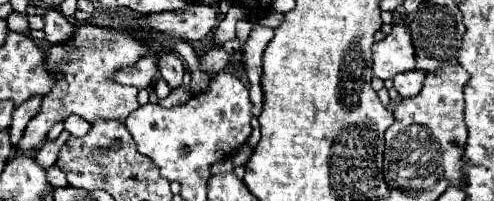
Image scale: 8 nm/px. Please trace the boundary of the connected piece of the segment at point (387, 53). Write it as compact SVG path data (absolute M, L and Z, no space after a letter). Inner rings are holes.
M396 24L392 32L372 46L372 72L380 80L390 80L400 72L414 70L414 46L408 26Z

